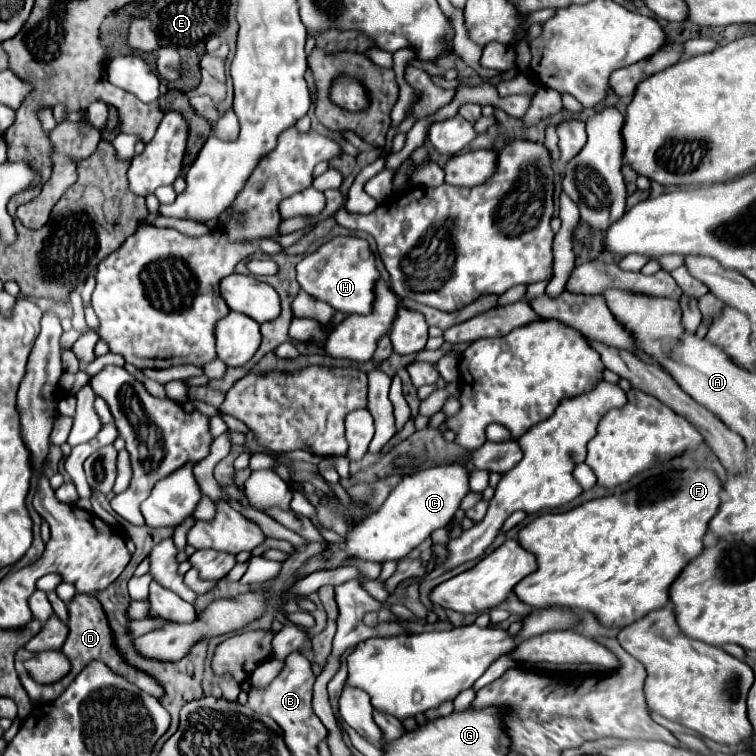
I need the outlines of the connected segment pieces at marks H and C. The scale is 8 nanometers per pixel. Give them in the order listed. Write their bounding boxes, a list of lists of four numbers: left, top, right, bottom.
[[295,235,379,315],[301,463,469,575]]

